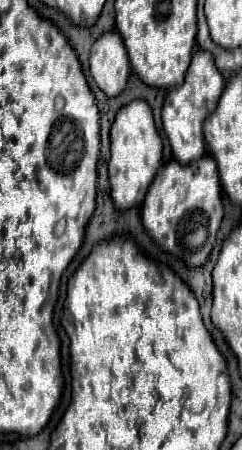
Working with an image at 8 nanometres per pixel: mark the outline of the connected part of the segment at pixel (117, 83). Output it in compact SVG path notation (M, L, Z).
M108 32L94 42L90 52L90 72L106 96L118 96L126 88L130 62L118 32Z

